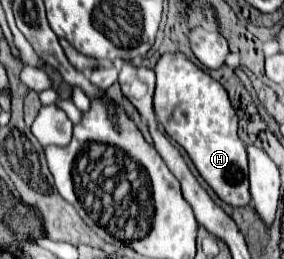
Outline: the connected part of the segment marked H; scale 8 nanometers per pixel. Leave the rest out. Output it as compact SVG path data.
M182 52L164 54L154 66L156 92L154 110L166 134L176 140L192 158L200 176L230 206L250 204L248 192L248 156L238 138L238 116L222 84L210 78Z

